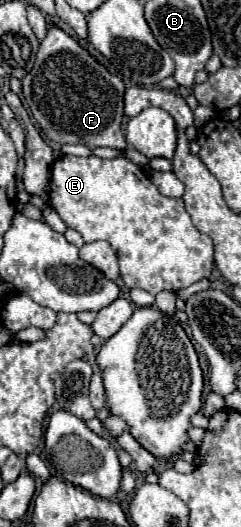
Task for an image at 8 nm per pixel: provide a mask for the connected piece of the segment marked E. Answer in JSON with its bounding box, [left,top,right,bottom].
[48,155,214,295]

